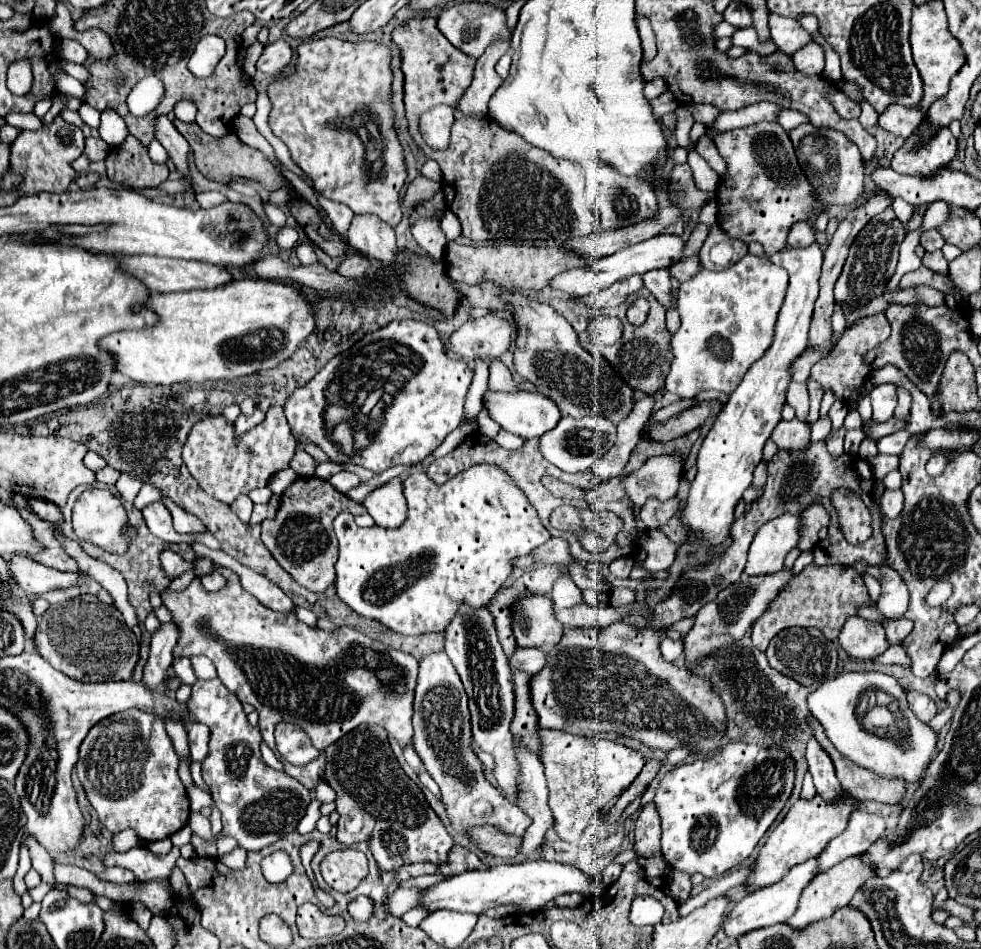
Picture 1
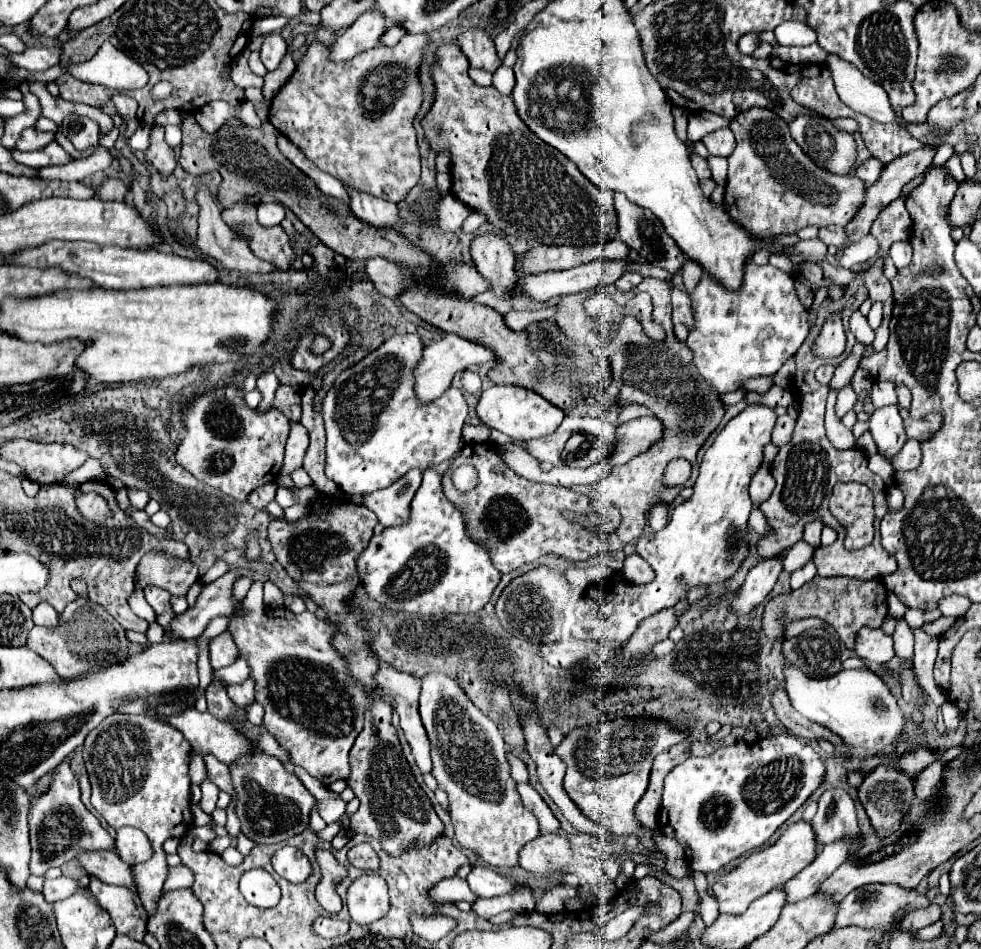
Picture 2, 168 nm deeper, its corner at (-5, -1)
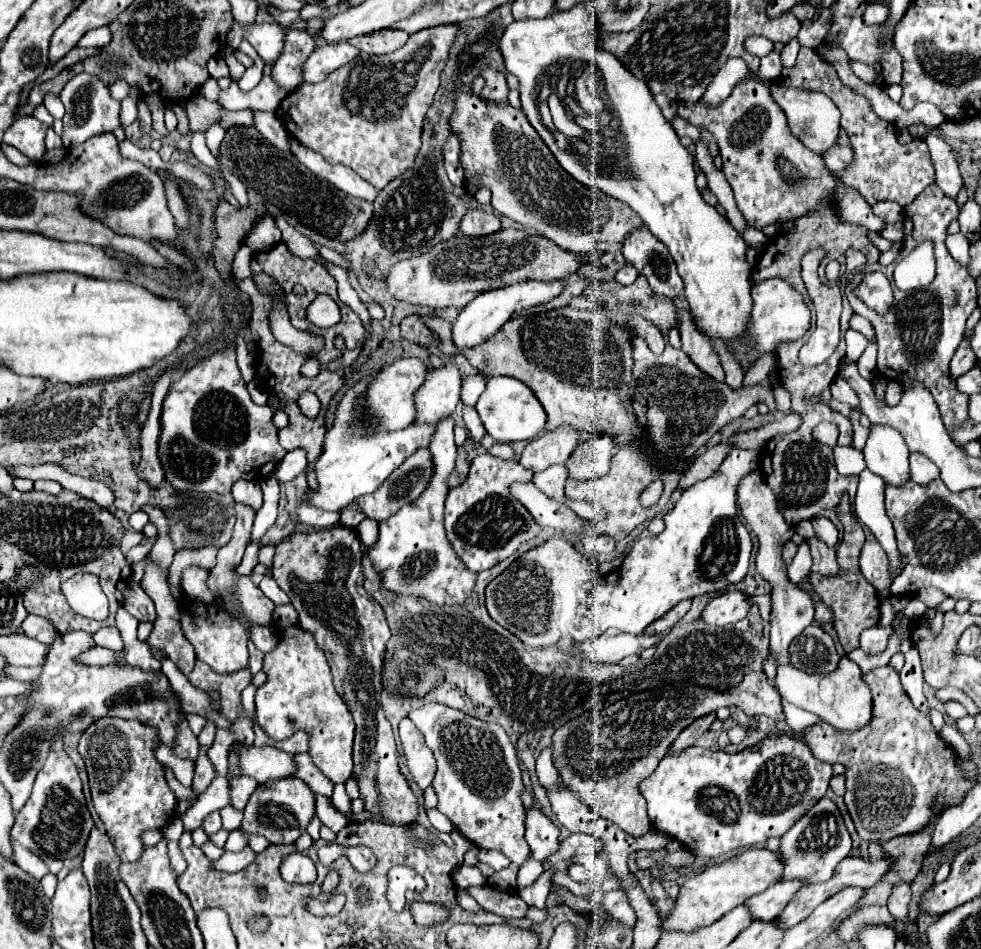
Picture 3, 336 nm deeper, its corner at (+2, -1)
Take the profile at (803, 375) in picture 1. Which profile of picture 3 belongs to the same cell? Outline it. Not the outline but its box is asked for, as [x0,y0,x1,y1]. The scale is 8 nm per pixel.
[676,310,724,382]

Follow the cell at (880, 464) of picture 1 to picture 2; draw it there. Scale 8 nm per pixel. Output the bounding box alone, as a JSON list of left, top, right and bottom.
[893,440,921,470]

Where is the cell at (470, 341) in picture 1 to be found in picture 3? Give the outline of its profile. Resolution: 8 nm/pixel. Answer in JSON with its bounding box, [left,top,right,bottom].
[364,358,430,430]

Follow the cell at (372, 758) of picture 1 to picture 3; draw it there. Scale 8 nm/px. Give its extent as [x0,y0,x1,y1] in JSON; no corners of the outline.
[272,526,418,824]

